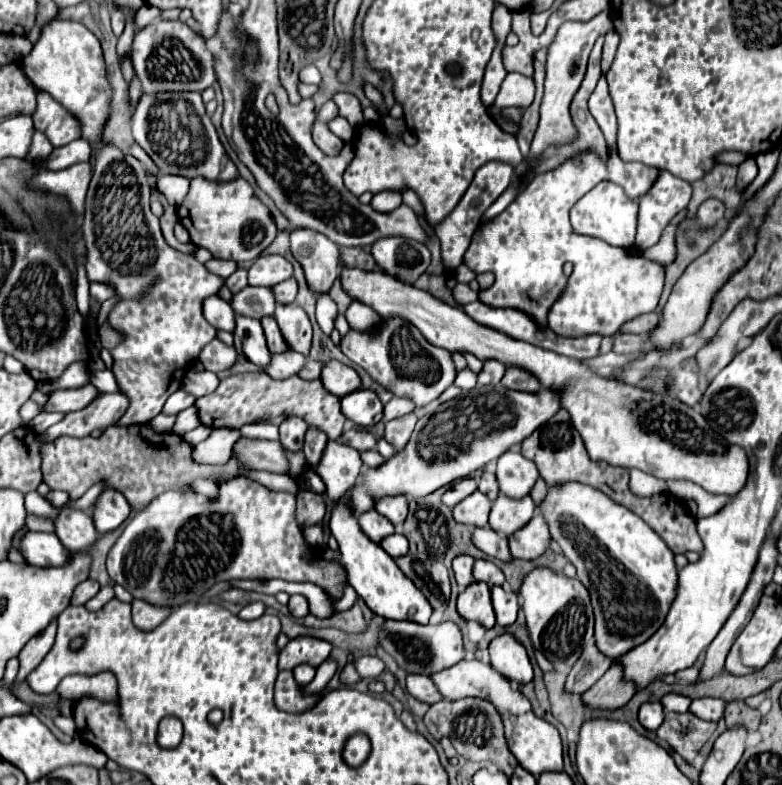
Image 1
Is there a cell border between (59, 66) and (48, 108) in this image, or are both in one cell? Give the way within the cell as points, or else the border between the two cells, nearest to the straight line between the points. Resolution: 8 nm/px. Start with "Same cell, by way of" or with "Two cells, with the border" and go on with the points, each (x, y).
Two cells, with the border (38, 90), (49, 93), (58, 103), (61, 103), (80, 120), (82, 124), (81, 138)

